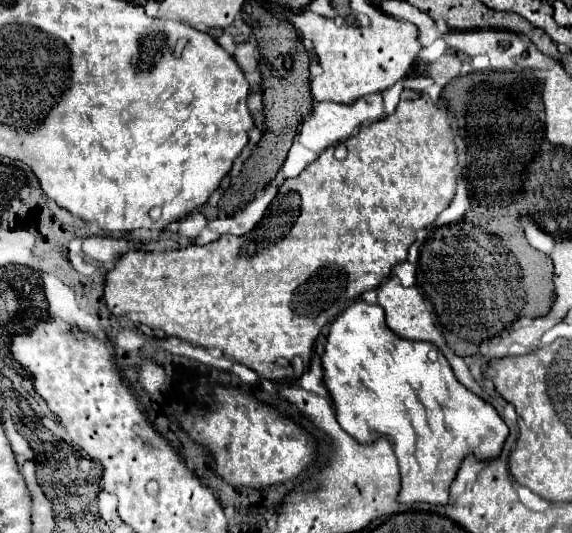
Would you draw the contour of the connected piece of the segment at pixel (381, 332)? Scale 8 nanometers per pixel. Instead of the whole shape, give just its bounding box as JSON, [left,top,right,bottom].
[324,302,510,506]

